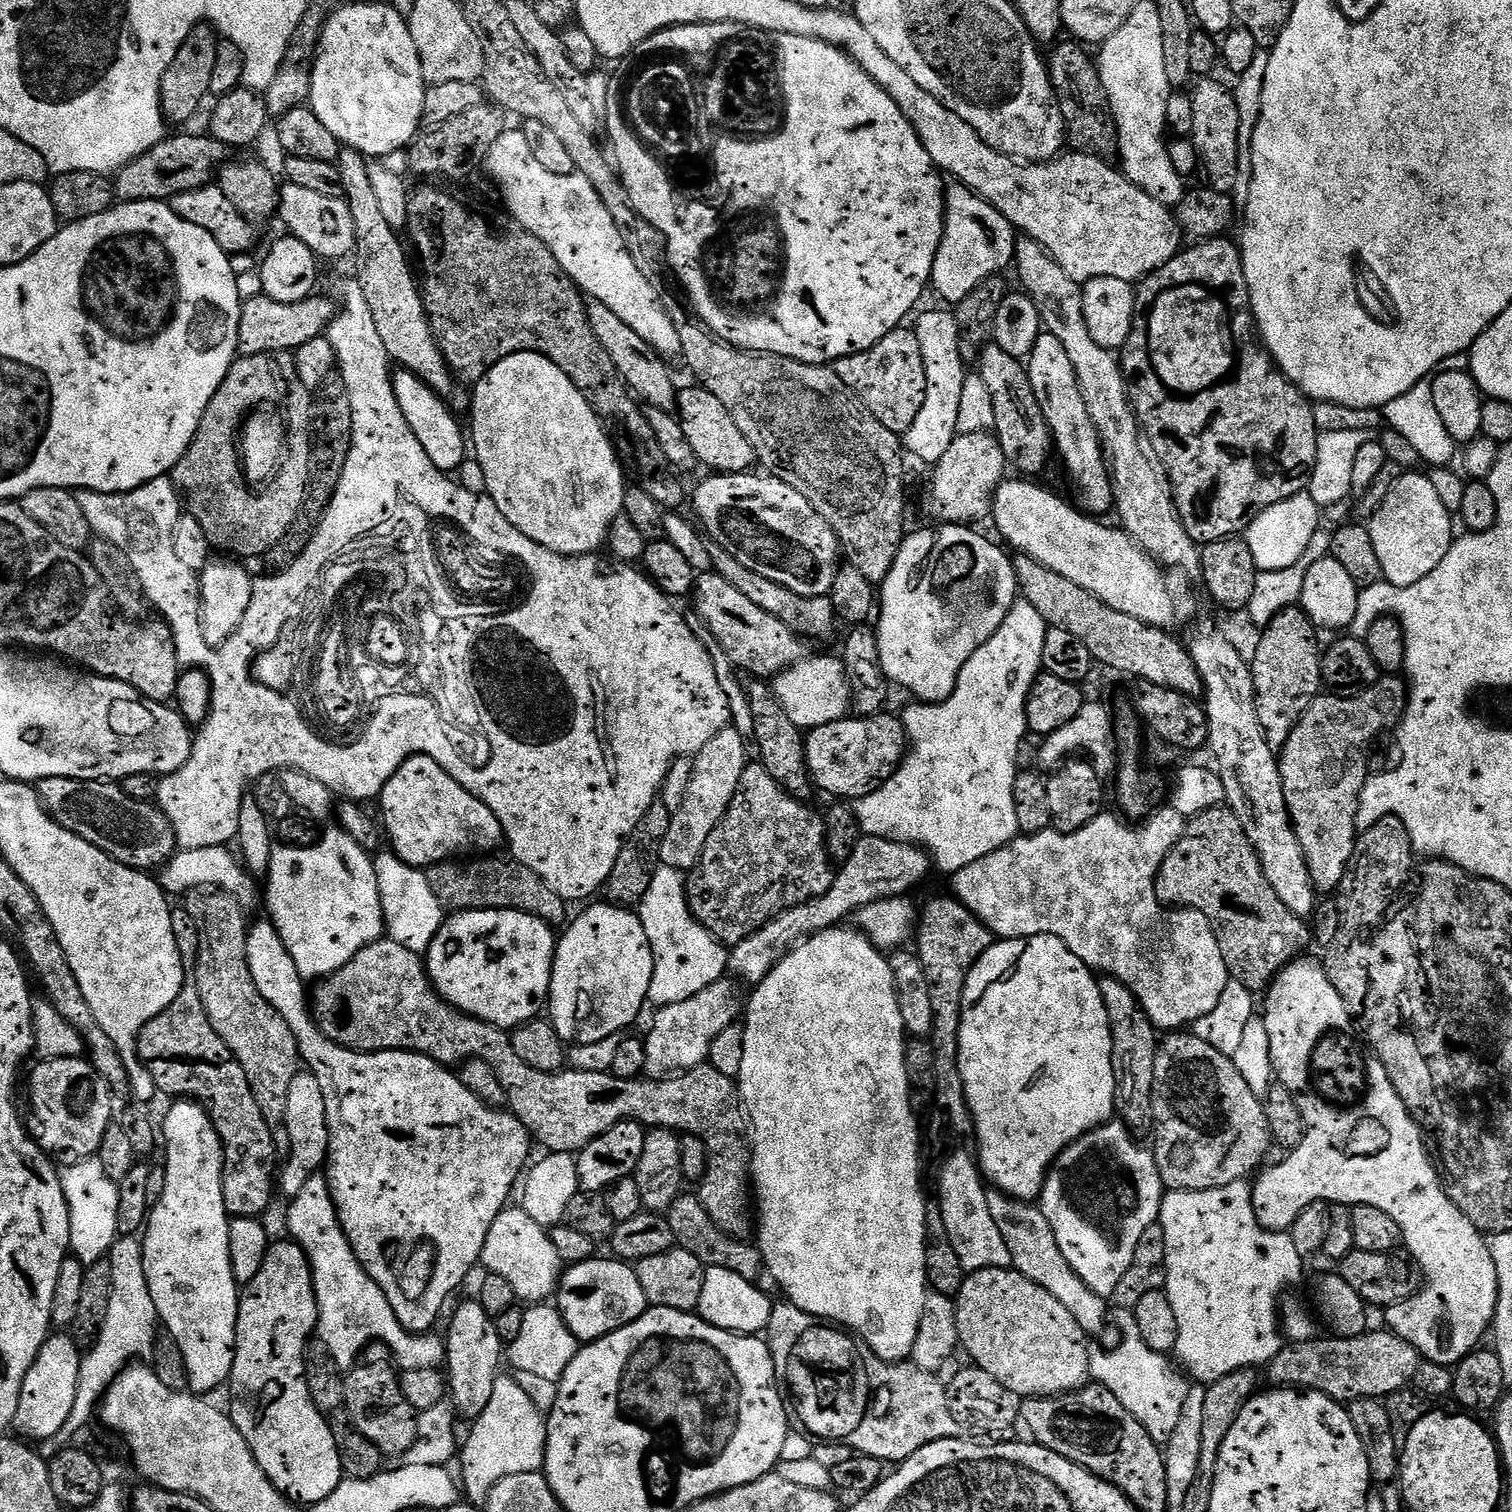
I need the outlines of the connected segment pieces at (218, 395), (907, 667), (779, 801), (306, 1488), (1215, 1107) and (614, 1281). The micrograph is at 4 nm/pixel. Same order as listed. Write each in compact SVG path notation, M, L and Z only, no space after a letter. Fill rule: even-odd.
M263 352L262 354L254 354L253 356L237 355L236 361L230 366L230 370L226 374L226 378L222 378L222 386L218 386L218 390L214 390L214 398L210 398L210 406L206 406L206 414L202 414L202 422L198 422L198 434L194 434L194 442L190 442L190 446L186 450L186 454L176 463L171 470L170 479L179 495L182 497L183 507L186 509L187 515L198 518L198 522L202 522L202 530L206 530L206 538L212 543L213 549L217 553L227 554L232 558L244 558L242 556L260 556L267 557L268 552L274 546L278 546L278 542L282 542L282 538L286 538L286 534L290 530L290 526L294 526L294 518L298 518L298 510L302 510L302 502L308 493L308 479L310 474L310 466L312 465L312 441L314 439L314 392L313 389L307 388L302 382L302 378L298 378L298 366L296 358L292 352ZM272 404L281 404L284 407L283 415L286 417L286 455L280 465L278 475L267 485L265 492L251 492L250 481L244 475L244 465L242 463L242 429L246 417L265 406L276 406Z
M944 524L937 532L931 532L930 529L924 528L921 532L909 531L900 543L898 554L894 558L894 566L890 574L884 579L884 583L878 588L878 620L880 624L875 625L877 638L878 654L880 655L879 666L881 671L893 685L901 684L908 692L913 692L915 699L920 702L935 702L950 698L950 694L956 685L958 674L962 666L976 653L987 640L996 633L998 626L1006 618L1009 608L1016 603L1018 599L1018 589L1016 587L1016 572L1012 568L1012 560L996 544L991 544L984 536L972 532L971 527L963 524Z
M749 762L742 770L742 778L738 778L738 790L734 790L734 798L730 802L726 814L720 819L718 826L710 834L710 838L706 838L706 846L702 850L698 862L691 868L686 876L686 895L693 918L695 918L711 936L715 936L721 944L731 946L742 942L742 938L754 934L762 925L773 920L778 914L782 914L786 910L790 910L799 904L805 904L808 900L818 898L822 894L826 894L826 890L830 890L832 877L834 875L834 861L831 856L828 855L827 838L825 836L825 817L821 815L820 812L819 814L816 813L810 804L811 803L805 802L803 799L796 799L789 794L786 789L770 776L760 762Z
M283 1239L277 1244L267 1245L258 1274L254 1274L240 1297L236 1357L230 1377L230 1415L246 1438L258 1466L262 1466L266 1478L270 1478L270 1482L276 1485L276 1491L301 1506L311 1506L322 1502L322 1498L330 1498L330 1494L338 1490L346 1477L342 1470L333 1425L328 1425L329 1417L314 1406L304 1377L308 1345L316 1332L316 1322L320 1319L312 1267L295 1240Z
M1172 1030L1165 1036L1168 1037L1165 1040L1163 1037L1156 1049L1152 1091L1154 1133L1157 1136L1154 1151L1165 1189L1173 1192L1208 1191L1251 1177L1265 1163L1264 1155L1274 1144L1263 1099L1246 1086L1246 1078L1238 1074L1235 1059L1224 1056L1210 1042L1204 1042L1188 1030Z
M619 1258L600 1259L583 1260L581 1264L565 1267L554 1293L555 1307L566 1322L568 1329L581 1342L591 1342L593 1340L600 1340L603 1336L609 1336L614 1330L618 1330L622 1326L637 1320L649 1307L648 1299L646 1299L642 1290L642 1282L638 1282L636 1269L631 1263Z

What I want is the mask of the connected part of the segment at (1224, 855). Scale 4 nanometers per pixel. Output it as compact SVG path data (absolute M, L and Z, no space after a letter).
M1217 806L1206 809L1202 813L1191 817L1184 825L1184 833L1179 842L1172 847L1170 854L1162 862L1162 866L1156 871L1156 897L1161 904L1165 906L1187 906L1196 908L1202 915L1208 919L1210 926L1214 930L1214 934L1218 938L1218 946L1222 950L1222 958L1228 967L1229 977L1233 981L1241 983L1242 986L1248 988L1252 994L1263 993L1265 989L1275 980L1276 975L1286 967L1293 963L1297 958L1303 957L1304 952L1308 948L1308 943L1314 940L1314 936L1308 933L1305 917L1296 916L1290 910L1290 906L1286 906L1286 902L1282 902L1282 898L1278 898L1278 894L1274 894L1274 886L1270 886L1270 882L1266 882L1266 874L1262 870L1262 862L1258 858L1258 854L1254 850L1254 846L1250 842L1250 838L1246 838L1246 830L1242 830L1242 822L1238 822L1238 818L1232 813L1232 809L1227 806Z

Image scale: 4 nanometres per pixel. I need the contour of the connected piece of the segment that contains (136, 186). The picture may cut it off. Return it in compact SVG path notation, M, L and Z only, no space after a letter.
M165 135L158 146L146 150L114 176L114 196L117 201L159 200L171 202L180 193L195 188L207 188L213 183L218 169L229 159L229 149L222 142L213 140L211 135L172 136Z

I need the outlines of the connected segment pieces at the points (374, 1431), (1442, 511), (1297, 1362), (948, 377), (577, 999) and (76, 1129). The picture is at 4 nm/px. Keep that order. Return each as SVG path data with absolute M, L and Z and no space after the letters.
M369 1347L366 1359L357 1363L356 1367L345 1375L344 1403L349 1416L347 1419L352 1427L358 1429L366 1438L370 1438L370 1442L374 1442L374 1446L378 1446L378 1450L384 1453L385 1457L403 1457L404 1452L414 1446L417 1436L420 1435L416 1408L405 1400L400 1389L397 1369L383 1347Z
M1405 471L1404 476L1398 478L1398 486L1386 494L1386 502L1382 502L1367 525L1370 538L1374 538L1374 551L1378 554L1383 579L1399 588L1422 582L1450 550L1454 539L1452 520L1446 506L1438 499L1431 475Z
M1367 1330L1358 1337L1320 1339L1285 1343L1281 1352L1266 1365L1269 1385L1321 1392L1341 1402L1389 1398L1411 1385L1422 1362L1420 1352L1410 1342L1387 1330Z
M951 311L924 312L915 317L914 331L918 346L922 346L922 362L926 366L926 402L914 418L914 426L903 433L902 444L927 466L939 464L942 454L950 450L950 442L958 435L958 414L962 402L962 386L966 375L966 365L959 356L958 322Z
M611 902L603 903L589 903L589 908L576 921L573 919L563 929L565 932L559 933L556 941L556 957L552 960L552 981L546 1008L547 1011L552 1011L552 1028L561 1040L573 1045L597 1044L608 1036L623 1033L623 1028L634 1023L636 1015L643 1010L644 1004L646 1005L654 974L656 960L652 956L652 947L646 938L646 930L639 915L631 907L617 906Z
M84 1056L36 1062L28 1076L26 1127L29 1136L52 1158L95 1157L102 1146L102 1134L114 1122L111 1090L109 1081L99 1076L91 1059Z

